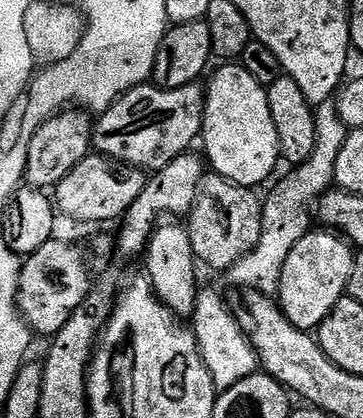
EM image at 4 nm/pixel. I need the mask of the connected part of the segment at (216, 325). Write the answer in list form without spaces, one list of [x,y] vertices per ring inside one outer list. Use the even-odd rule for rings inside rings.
[[[202,289],[198,293],[197,304],[193,307],[191,315],[191,329],[193,335],[197,337],[197,346],[207,364],[207,372],[211,372],[211,380],[217,385],[218,391],[231,388],[239,384],[239,380],[258,373],[257,352],[231,317],[230,307],[228,305],[225,307],[221,303],[219,291]]]

